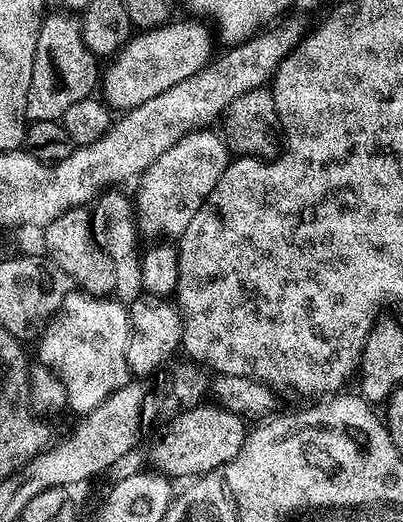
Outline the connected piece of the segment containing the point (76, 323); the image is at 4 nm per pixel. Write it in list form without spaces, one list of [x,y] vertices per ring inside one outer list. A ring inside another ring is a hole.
[[[72,291],[70,295],[65,299],[65,303],[59,308],[58,312],[55,313],[55,318],[47,325],[44,329],[42,337],[37,342],[37,348],[39,348],[38,357],[43,360],[46,364],[49,364],[58,374],[59,378],[64,383],[64,389],[67,392],[68,406],[73,407],[79,412],[79,415],[86,415],[92,413],[102,401],[104,401],[111,393],[115,393],[118,389],[125,387],[133,377],[131,372],[131,365],[127,361],[127,347],[131,344],[131,315],[128,306],[118,299],[112,299],[107,295],[92,295],[90,293],[84,293],[82,291]]]

